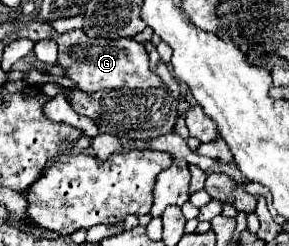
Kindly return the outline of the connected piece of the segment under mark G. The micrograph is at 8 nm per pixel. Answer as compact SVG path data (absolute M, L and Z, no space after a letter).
M74 29L56 37L58 43L58 65L62 65L68 73L66 77L72 79L80 91L96 93L102 89L150 89L150 87L164 87L162 79L148 69L148 51L144 45L132 39L88 39L82 29Z

